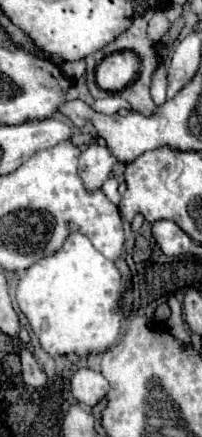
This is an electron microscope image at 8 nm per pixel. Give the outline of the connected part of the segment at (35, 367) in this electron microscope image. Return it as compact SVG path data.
M28 349L20 351L20 359L22 359L22 375L24 375L24 383L30 387L46 387L48 377L44 373L44 369L38 365L38 361L34 359L34 355Z

